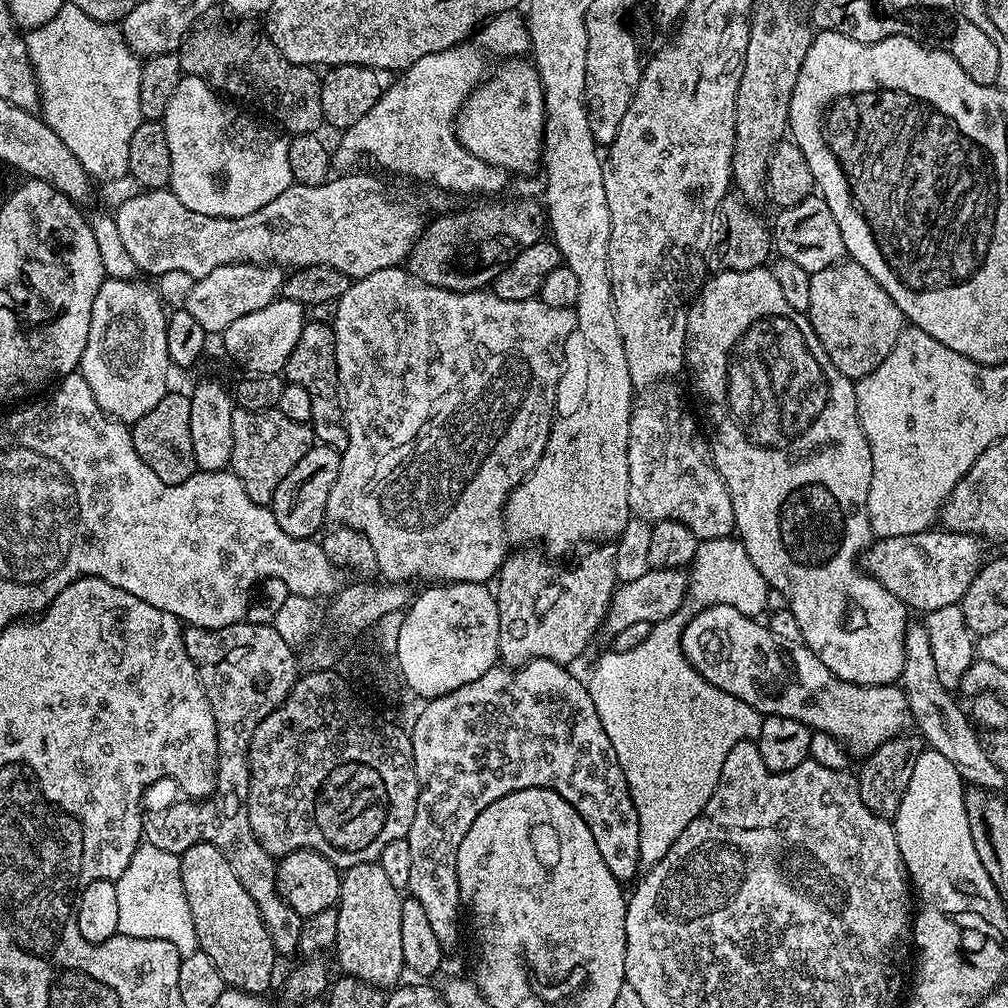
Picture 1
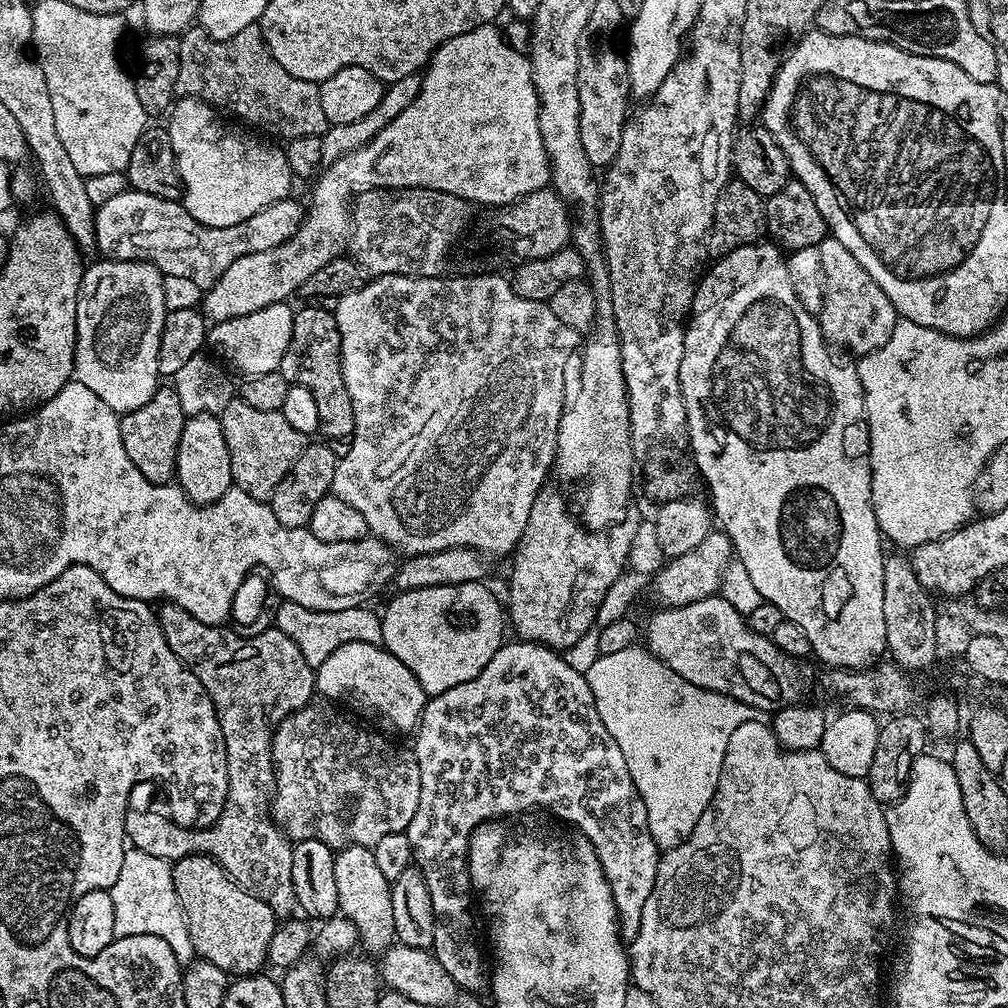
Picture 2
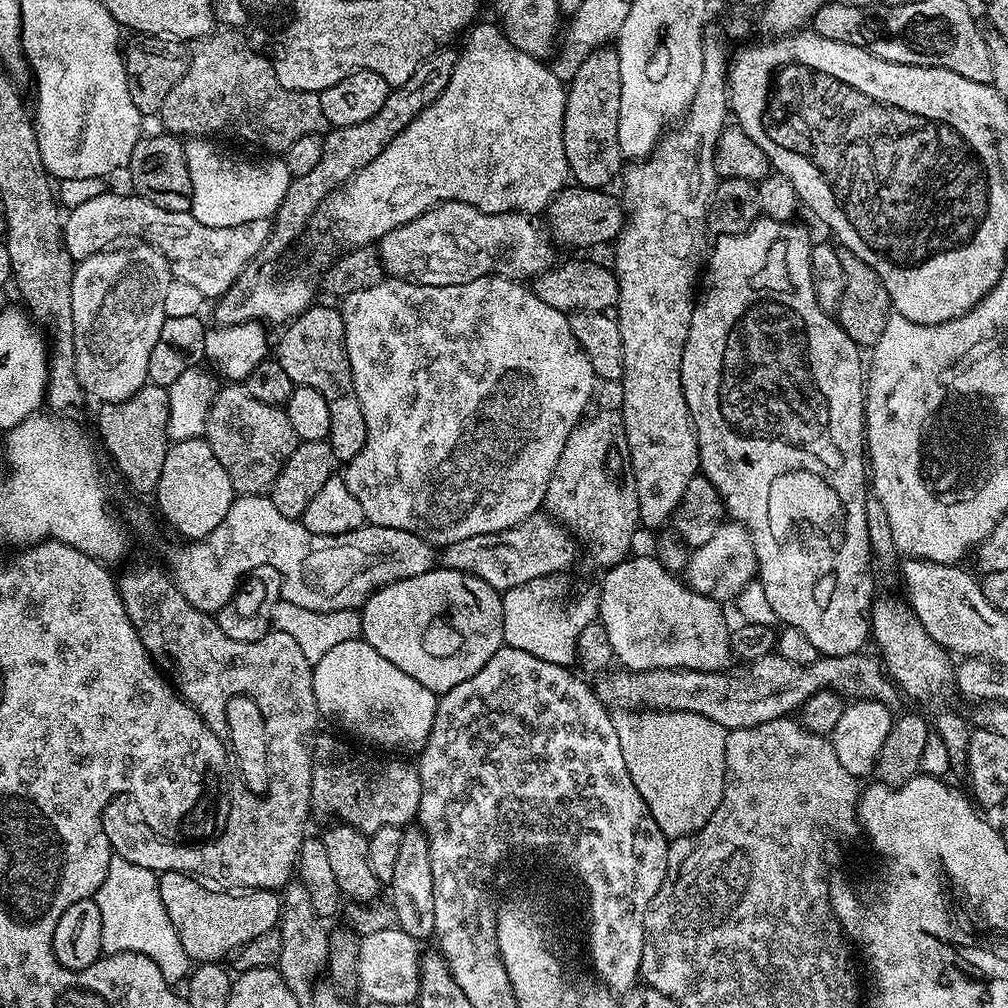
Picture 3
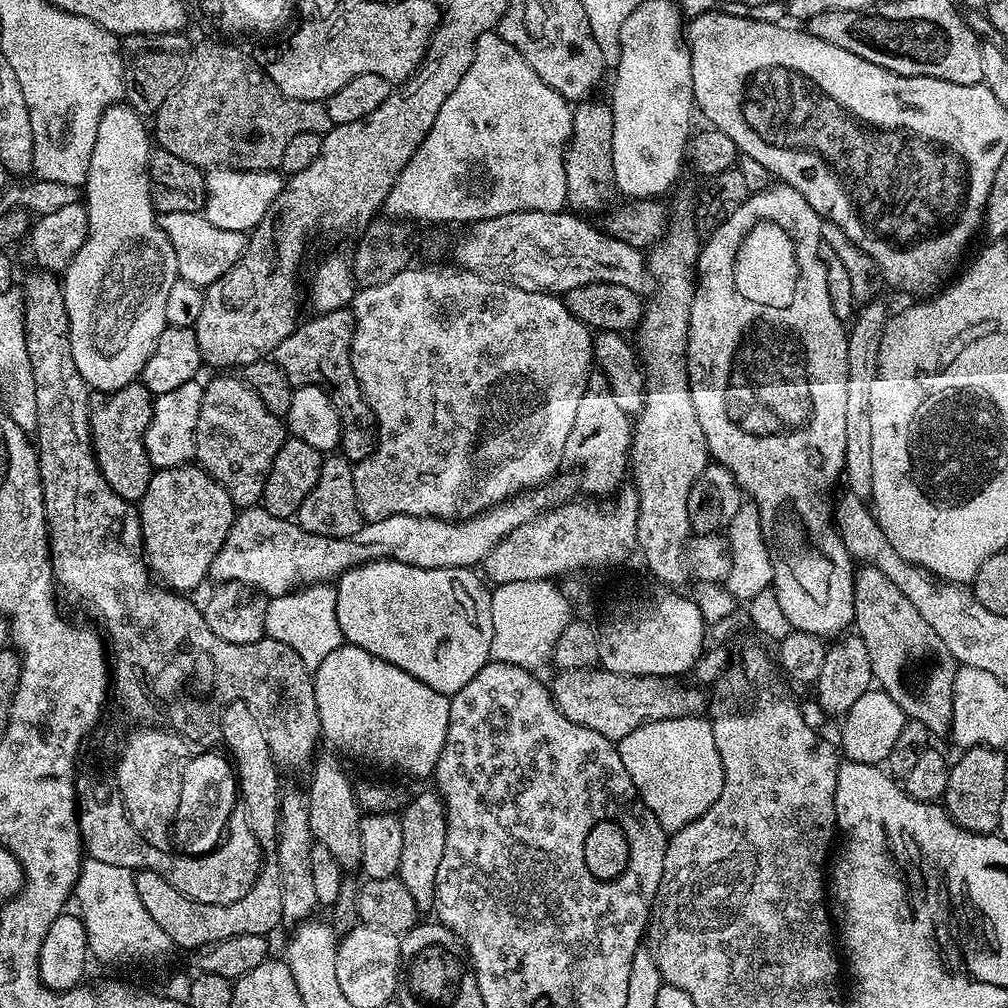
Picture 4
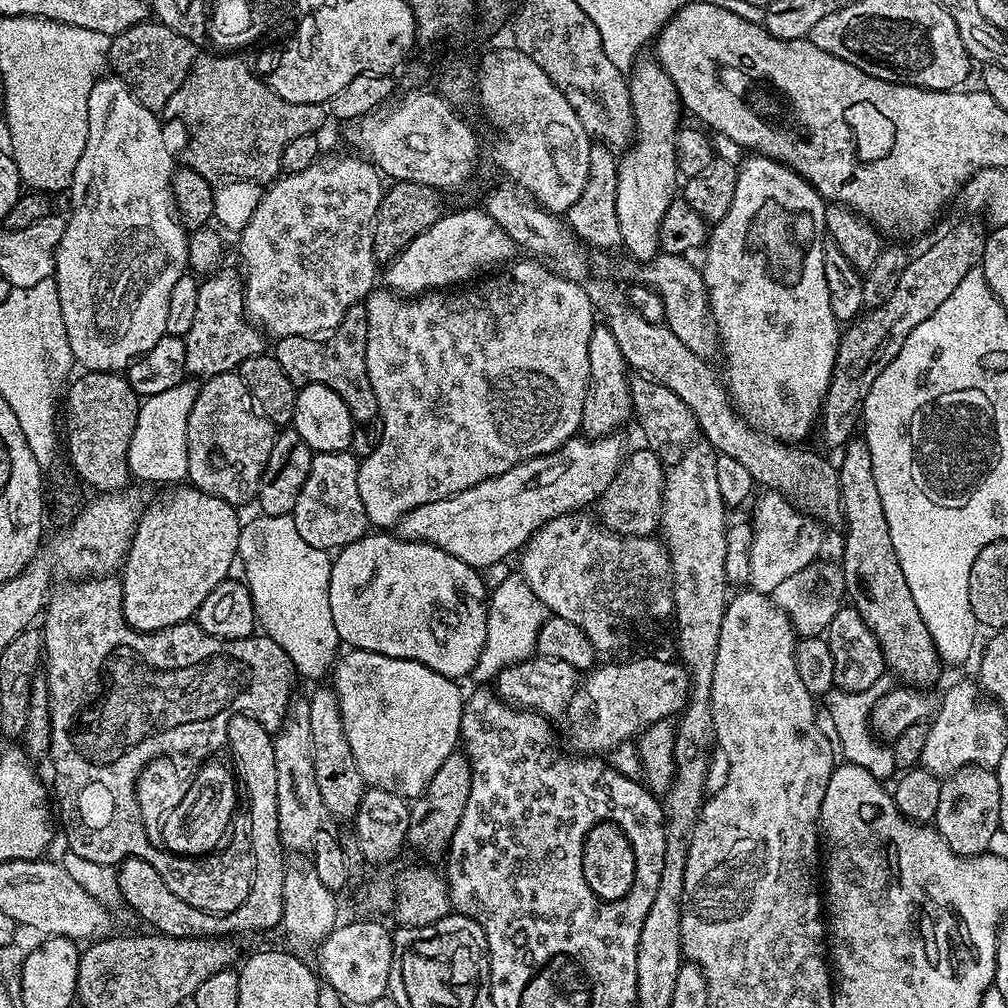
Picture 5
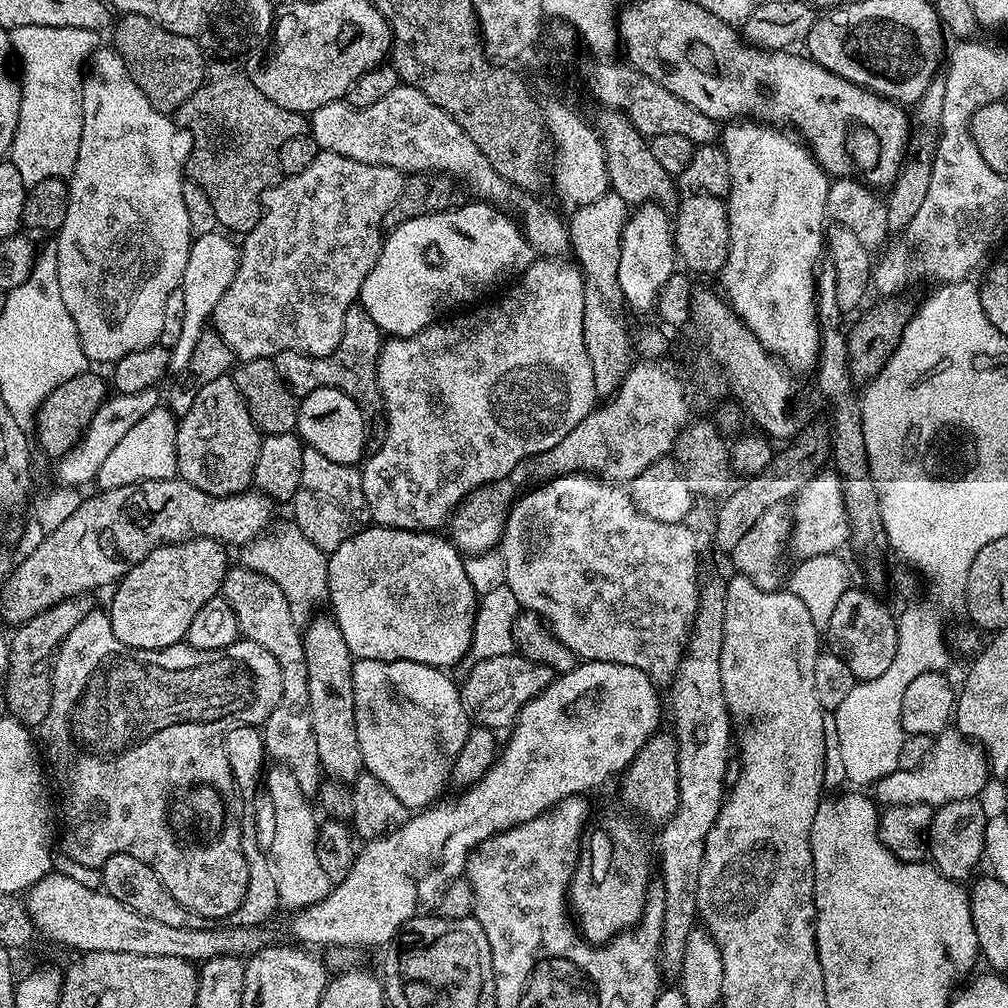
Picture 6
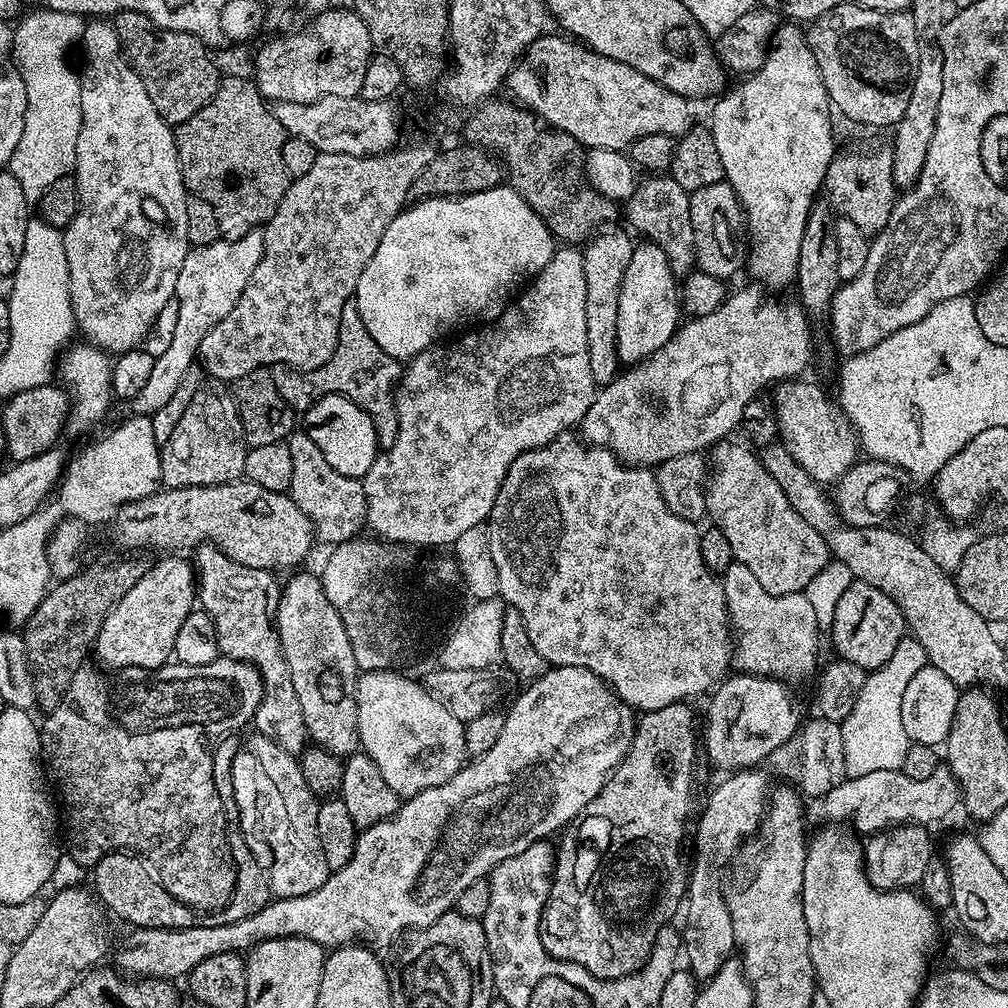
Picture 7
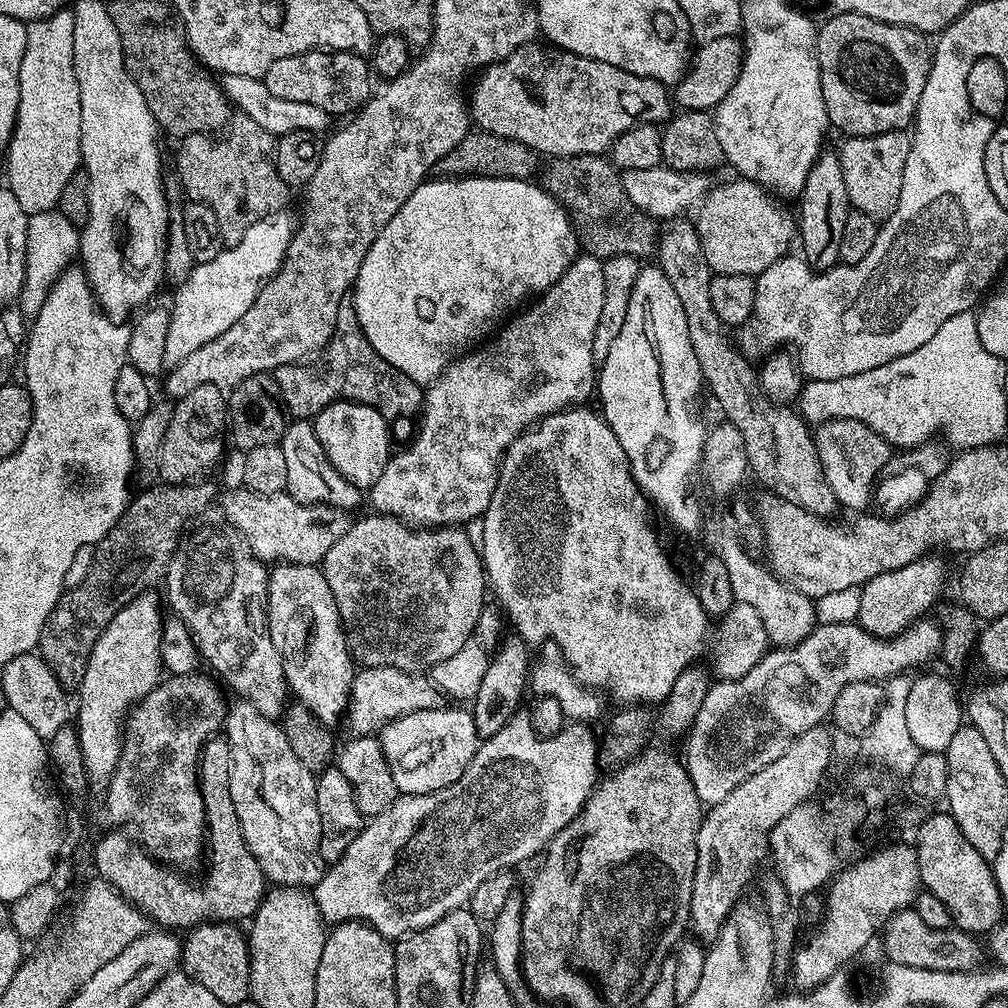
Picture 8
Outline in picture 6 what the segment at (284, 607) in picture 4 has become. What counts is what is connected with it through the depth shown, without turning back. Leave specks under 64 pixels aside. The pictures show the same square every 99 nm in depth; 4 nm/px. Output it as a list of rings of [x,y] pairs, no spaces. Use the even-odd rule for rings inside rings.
[[[295,526],[275,532],[267,537],[268,548],[264,545],[263,539],[251,540],[250,543],[243,545],[243,567],[271,576],[278,590],[282,590],[282,594],[288,600],[293,616],[307,617],[307,612],[319,600],[323,601],[328,591],[328,556],[322,550],[318,550],[318,546],[314,546],[314,542],[310,542],[310,538],[306,538],[306,534],[302,534]]]

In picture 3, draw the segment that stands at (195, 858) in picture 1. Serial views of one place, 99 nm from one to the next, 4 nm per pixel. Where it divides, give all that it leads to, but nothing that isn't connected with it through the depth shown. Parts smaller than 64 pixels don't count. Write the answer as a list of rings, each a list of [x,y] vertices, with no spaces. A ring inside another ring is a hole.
[[[181,872],[159,873],[158,894],[162,896],[162,906],[166,906],[166,914],[170,914],[174,930],[178,930],[178,942],[182,942],[182,950],[186,950],[192,962],[220,962],[225,959],[223,956],[231,957],[242,946],[246,946],[246,942],[258,938],[258,934],[266,934],[266,930],[276,928],[282,915],[282,900],[275,891],[244,890],[237,894],[232,890],[217,890],[212,886],[202,886],[199,879]]]

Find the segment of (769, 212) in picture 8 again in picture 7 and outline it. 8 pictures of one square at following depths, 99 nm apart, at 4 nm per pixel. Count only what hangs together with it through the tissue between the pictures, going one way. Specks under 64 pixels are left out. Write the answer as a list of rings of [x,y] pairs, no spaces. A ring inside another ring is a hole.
[[[726,182],[714,186],[702,186],[688,197],[690,202],[690,222],[694,222],[696,239],[696,263],[699,271],[718,277],[730,279],[746,262],[746,246],[740,240],[744,232],[743,208],[734,190]]]

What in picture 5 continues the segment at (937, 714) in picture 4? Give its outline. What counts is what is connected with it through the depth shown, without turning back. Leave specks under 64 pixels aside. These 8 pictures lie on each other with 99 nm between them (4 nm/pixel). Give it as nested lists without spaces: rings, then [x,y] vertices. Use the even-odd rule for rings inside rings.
[[[853,438],[843,446],[843,451],[838,471],[842,525],[844,524],[845,530],[848,531],[844,536],[844,560],[842,559],[847,599],[851,607],[856,608],[858,614],[862,614],[874,638],[878,638],[887,671],[893,677],[901,676],[905,685],[931,689],[931,684],[940,676],[942,661],[930,638],[930,632],[926,630],[926,624],[922,622],[922,616],[918,614],[918,606],[914,606],[914,598],[910,594],[910,586],[906,586],[906,574],[902,574],[898,554],[894,554],[894,542],[890,542],[890,526],[886,526],[886,510],[882,510],[882,498],[878,498],[878,482],[874,482],[870,446],[863,438]]]

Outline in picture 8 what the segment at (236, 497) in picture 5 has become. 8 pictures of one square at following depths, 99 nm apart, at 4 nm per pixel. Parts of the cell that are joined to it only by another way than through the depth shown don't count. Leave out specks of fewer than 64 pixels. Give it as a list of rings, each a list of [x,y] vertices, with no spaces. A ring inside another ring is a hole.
[[[200,384],[198,390],[190,390],[186,398],[175,401],[170,427],[162,441],[160,480],[165,484],[183,484],[199,477],[199,472],[210,471],[224,452],[228,427],[226,396],[218,386]]]

